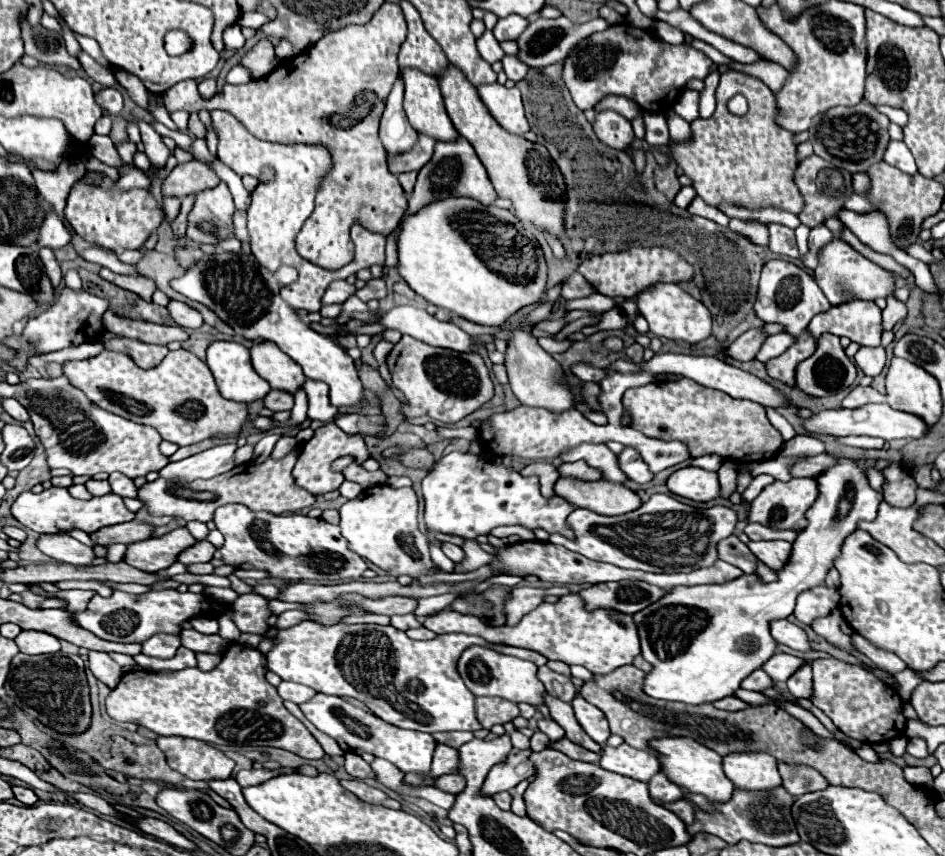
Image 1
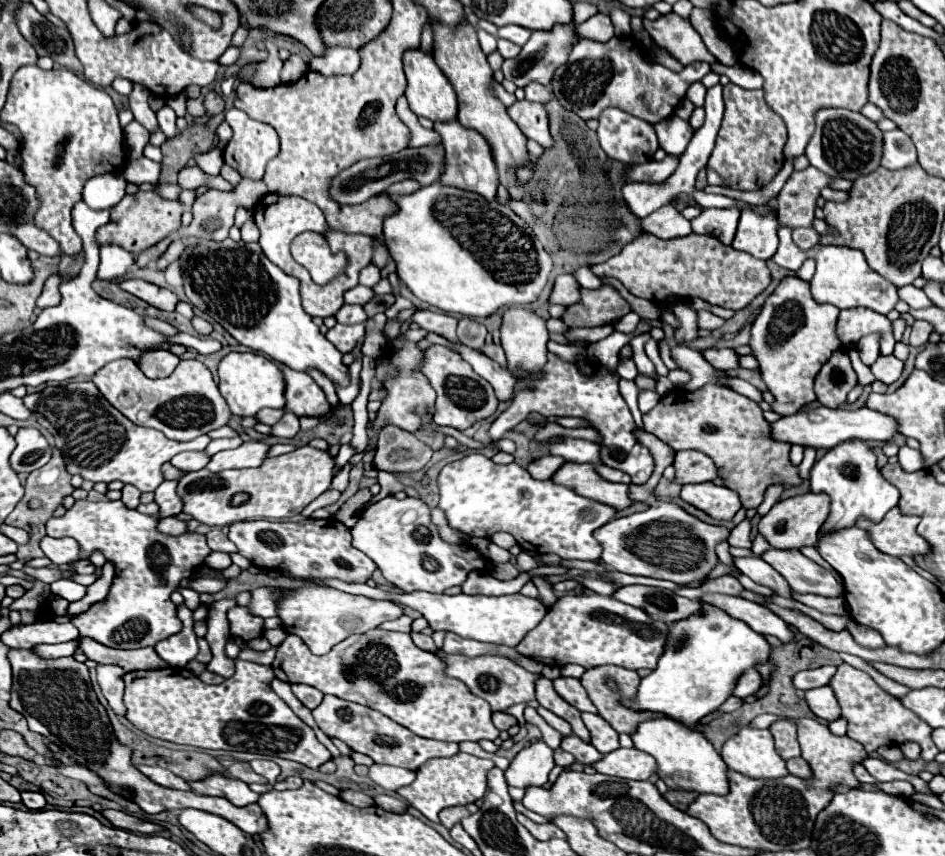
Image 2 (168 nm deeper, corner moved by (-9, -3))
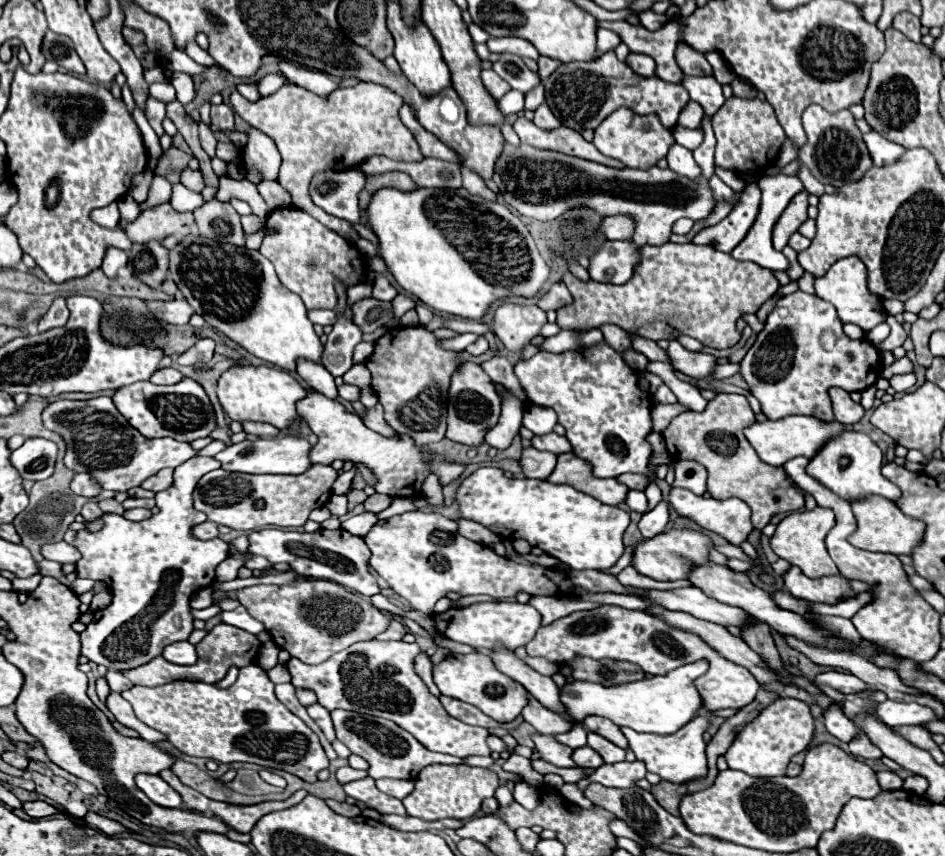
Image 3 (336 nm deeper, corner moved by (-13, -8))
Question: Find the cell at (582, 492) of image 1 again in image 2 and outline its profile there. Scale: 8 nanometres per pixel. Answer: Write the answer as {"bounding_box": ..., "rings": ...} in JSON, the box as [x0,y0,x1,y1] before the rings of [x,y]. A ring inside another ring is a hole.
{"bounding_box":[553,463,633,511],"rings":[[[565,463],[553,475],[553,481],[571,487],[585,499],[607,503],[609,507],[615,507],[615,511],[623,511],[633,505],[633,499],[629,497],[629,485],[599,479],[599,475],[595,473],[595,465],[591,463]]]}

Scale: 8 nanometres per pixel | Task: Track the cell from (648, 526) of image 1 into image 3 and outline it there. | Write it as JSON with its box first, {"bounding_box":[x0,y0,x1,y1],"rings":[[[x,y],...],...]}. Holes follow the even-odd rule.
{"bounding_box":[633,528,713,580],"rings":[[[669,528],[665,534],[659,534],[651,540],[645,540],[645,542],[637,542],[637,548],[633,554],[633,568],[639,574],[645,574],[655,580],[687,578],[687,574],[693,570],[693,566],[707,562],[709,548],[713,548],[713,544],[705,534],[693,532],[693,530]]]}

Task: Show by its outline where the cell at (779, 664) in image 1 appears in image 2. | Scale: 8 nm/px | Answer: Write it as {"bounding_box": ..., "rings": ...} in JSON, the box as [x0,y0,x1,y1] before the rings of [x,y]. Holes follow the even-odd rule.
{"bounding_box":[793,665,835,691],"rings":[[[827,665],[827,667],[817,667],[817,669],[807,669],[807,671],[799,671],[799,675],[795,675],[793,683],[797,689],[805,691],[805,689],[813,689],[813,687],[821,687],[821,685],[827,685],[829,679],[835,675],[835,669],[833,665]]]}

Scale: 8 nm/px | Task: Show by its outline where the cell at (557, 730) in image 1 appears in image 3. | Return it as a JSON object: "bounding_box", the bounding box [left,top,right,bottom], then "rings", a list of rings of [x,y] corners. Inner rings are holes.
{"bounding_box":[521,694,571,734],"rings":[[[531,694],[527,696],[527,706],[523,708],[521,716],[525,722],[529,722],[539,734],[561,734],[561,732],[569,732],[571,730],[571,722],[567,718],[563,718],[561,714],[545,708],[543,704],[539,704]]]}

